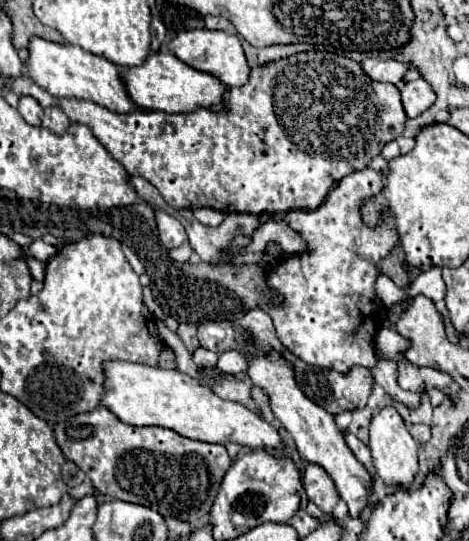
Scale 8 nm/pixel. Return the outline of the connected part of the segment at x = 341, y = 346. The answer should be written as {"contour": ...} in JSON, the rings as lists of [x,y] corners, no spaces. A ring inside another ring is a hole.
{"contour":[[[366,167],[362,171],[346,175],[326,195],[326,201],[318,209],[314,211],[298,209],[298,211],[288,211],[284,215],[284,223],[290,225],[306,241],[306,251],[280,257],[272,267],[264,271],[264,279],[266,285],[270,287],[272,297],[280,299],[280,303],[266,303],[266,311],[274,321],[276,335],[282,341],[282,345],[310,365],[334,369],[338,373],[348,373],[352,367],[372,369],[372,365],[376,365],[374,345],[376,345],[376,335],[380,331],[384,305],[376,297],[374,283],[380,275],[378,261],[388,257],[394,243],[398,241],[398,233],[388,213],[384,213],[384,221],[380,225],[376,227],[364,225],[364,219],[360,217],[360,201],[368,201],[368,197],[374,197],[376,193],[380,193],[380,189],[384,189],[382,175]]]}

